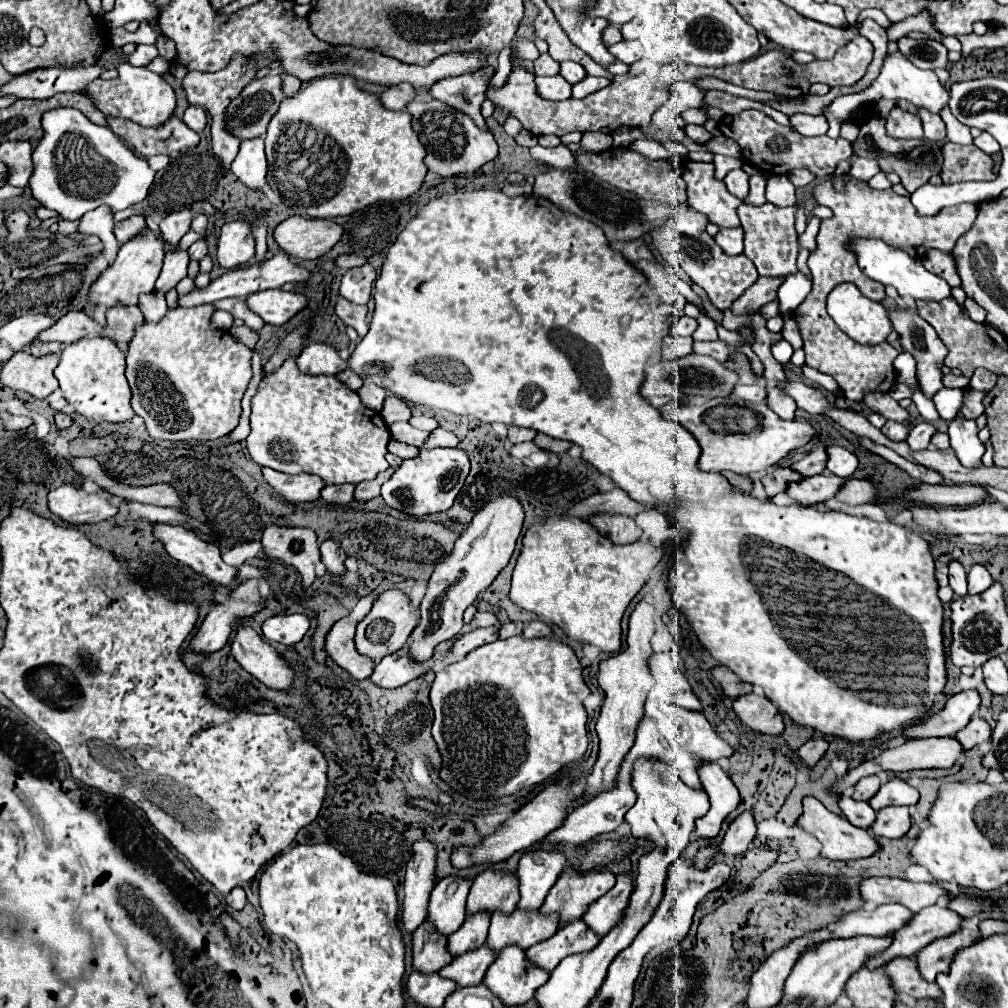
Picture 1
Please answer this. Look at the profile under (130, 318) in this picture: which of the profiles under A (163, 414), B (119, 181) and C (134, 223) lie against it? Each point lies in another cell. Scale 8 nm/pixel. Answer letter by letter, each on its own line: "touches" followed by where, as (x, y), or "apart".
A: touches (133, 332)
B: apart
C: apart

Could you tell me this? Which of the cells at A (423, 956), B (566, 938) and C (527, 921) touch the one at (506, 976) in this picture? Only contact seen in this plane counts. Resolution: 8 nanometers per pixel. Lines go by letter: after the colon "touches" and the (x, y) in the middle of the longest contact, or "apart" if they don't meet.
A: apart
B: touches (534, 963)
C: touches (513, 943)

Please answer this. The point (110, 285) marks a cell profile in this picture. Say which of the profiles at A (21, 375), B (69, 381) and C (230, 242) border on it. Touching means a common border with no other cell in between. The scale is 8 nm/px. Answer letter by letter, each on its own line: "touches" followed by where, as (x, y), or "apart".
A: apart
B: apart
C: apart

